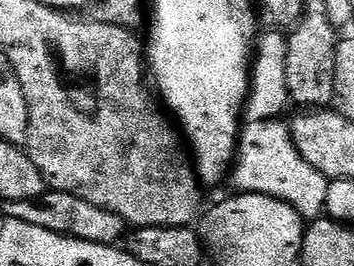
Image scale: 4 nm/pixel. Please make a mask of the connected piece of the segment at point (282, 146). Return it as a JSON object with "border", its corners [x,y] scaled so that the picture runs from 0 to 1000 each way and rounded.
{"border":[[[768,444],[686,462],[661,620],[650,639],[650,684],[667,695],[669,718],[774,737],[828,774],[859,823],[890,827],[918,801],[929,680],[921,658],[898,647],[898,632],[887,632],[887,617],[859,598],[853,571],[842,571],[811,455]]]}

